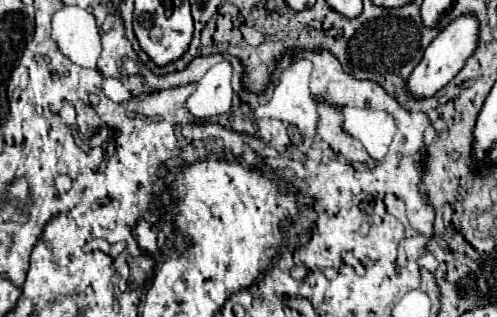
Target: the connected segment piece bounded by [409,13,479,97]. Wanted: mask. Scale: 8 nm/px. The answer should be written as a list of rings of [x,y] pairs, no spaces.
[[[463,13],[457,19],[449,21],[449,25],[441,29],[441,33],[429,43],[421,63],[413,69],[409,77],[409,93],[413,97],[431,97],[439,89],[443,89],[461,71],[465,61],[475,53],[477,43],[479,43],[479,19],[475,15]]]

